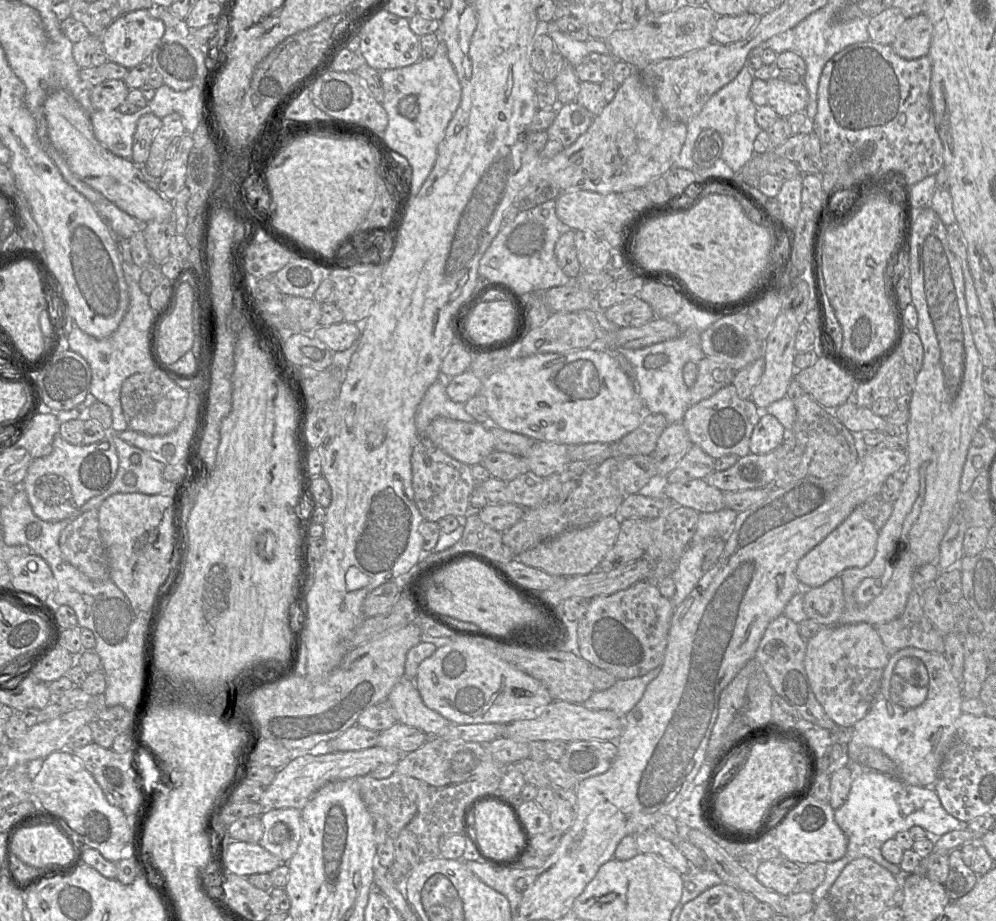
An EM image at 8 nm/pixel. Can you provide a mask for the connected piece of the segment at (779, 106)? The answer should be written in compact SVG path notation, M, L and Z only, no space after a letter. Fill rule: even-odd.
M773 77L767 81L767 105L772 107L779 117L788 116L804 112L808 103L808 90L801 81L796 84L790 84Z

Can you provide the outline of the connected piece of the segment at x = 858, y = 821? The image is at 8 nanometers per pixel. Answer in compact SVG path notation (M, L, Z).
M850 759L848 767L853 773L851 789L846 802L834 811L834 818L847 836L848 844L845 856L850 861L860 857L868 857L902 880L904 873L900 869L900 864L895 865L888 862L881 853L881 847L887 840L894 838L899 832L908 831L913 826L921 826L935 836L942 836L953 830L967 828L966 822L956 819L945 810L933 787L909 785L893 775L864 768L859 763L850 761Z

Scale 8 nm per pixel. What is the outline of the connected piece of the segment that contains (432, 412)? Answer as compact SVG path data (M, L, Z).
M440 379L429 386L415 413L415 424L420 436L430 423L438 417L446 417L462 422L475 422L464 408L464 404L453 402L447 395L446 386Z

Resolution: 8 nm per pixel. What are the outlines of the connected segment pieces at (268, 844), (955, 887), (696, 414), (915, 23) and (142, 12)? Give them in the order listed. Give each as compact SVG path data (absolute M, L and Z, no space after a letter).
M267 810L261 816L264 833L259 844L287 863L296 853L302 838L302 810Z
M959 848L949 853L949 875L944 883L950 901L957 900L970 892L979 876L971 867L965 865Z
M733 384L711 397L691 405L682 420L692 445L699 446L714 460L735 454L739 458L750 454L750 440L754 427L760 420L761 411L751 399L741 399Z
M918 14L905 19L891 46L900 57L917 59L928 56L932 35L932 23L926 15Z
M140 9L121 15L102 33L103 49L109 61L131 69L146 61L165 33L162 20L154 16L153 10Z

